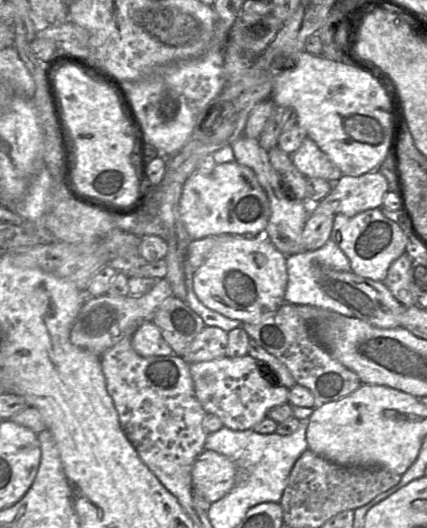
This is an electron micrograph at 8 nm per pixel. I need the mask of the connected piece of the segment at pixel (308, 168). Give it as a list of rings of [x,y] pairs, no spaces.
[[[305,137],[299,149],[291,155],[291,162],[305,177],[338,181],[342,176],[339,168],[308,137]]]

